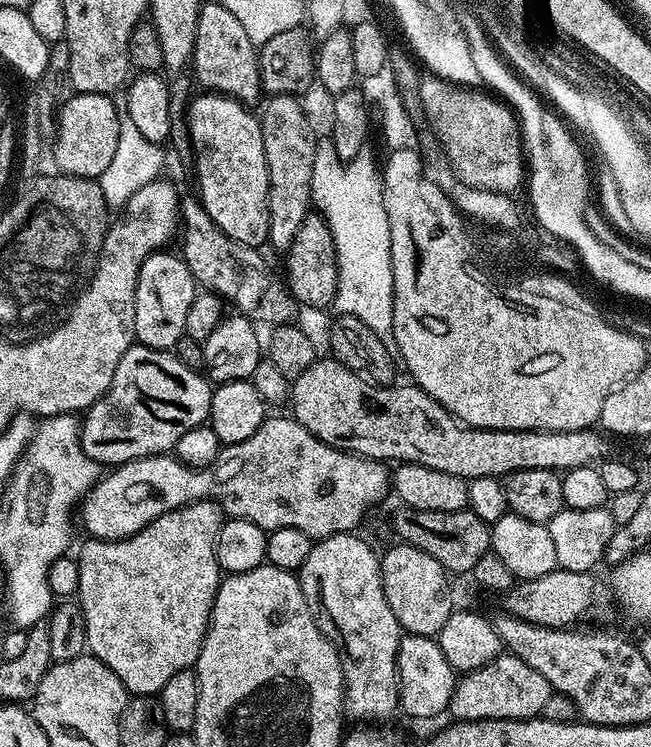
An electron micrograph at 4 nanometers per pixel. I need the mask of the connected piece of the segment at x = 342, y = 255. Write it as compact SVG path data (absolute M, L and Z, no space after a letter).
M321 147L312 171L311 207L326 222L336 249L335 311L342 316L362 318L374 334L388 338L392 334L390 228L384 210L382 178L369 152L363 150L345 163L337 159L332 147Z

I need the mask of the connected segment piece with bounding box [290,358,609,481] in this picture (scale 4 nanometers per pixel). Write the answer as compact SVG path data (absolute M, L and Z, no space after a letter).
M317 358L312 365L290 384L291 415L314 438L340 448L344 452L353 452L355 456L364 456L367 460L381 462L399 462L402 464L421 464L430 466L430 470L442 470L454 474L463 480L474 478L503 478L518 470L554 470L565 473L569 468L595 465L609 455L609 437L595 427L582 430L494 430L493 428L475 428L463 424L458 417L452 416L430 394L426 394L415 383L397 382L387 386L368 384L358 374L331 358Z

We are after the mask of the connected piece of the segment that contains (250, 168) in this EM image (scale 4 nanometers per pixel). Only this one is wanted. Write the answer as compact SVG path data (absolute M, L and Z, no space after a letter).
M207 90L193 95L187 105L189 140L192 143L196 184L200 187L198 199L206 214L216 223L222 235L246 247L259 249L268 244L270 218L268 217L268 171L266 170L266 150L262 146L260 117L251 107L241 104L233 96Z

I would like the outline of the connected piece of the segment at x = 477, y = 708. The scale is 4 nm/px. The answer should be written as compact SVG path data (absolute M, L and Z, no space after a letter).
M501 654L493 658L489 664L481 668L473 668L465 672L456 681L456 689L452 695L450 712L456 720L489 720L490 718L518 718L525 720L531 716L539 716L542 706L546 706L546 698L553 693L550 682L534 670L522 658L511 654Z

